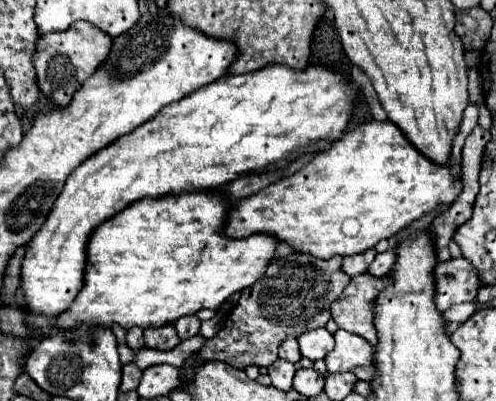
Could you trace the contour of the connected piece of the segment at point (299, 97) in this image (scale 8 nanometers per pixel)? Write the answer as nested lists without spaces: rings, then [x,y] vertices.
[[[268,65],[246,75],[220,77],[218,81],[198,89],[196,93],[164,107],[154,119],[142,123],[128,135],[122,135],[108,147],[100,149],[80,167],[76,167],[74,173],[66,179],[64,189],[54,201],[44,225],[26,245],[20,275],[20,289],[24,291],[24,299],[28,303],[24,307],[24,313],[30,317],[42,315],[48,319],[58,319],[74,303],[84,285],[86,249],[90,235],[98,225],[114,217],[126,205],[142,197],[162,197],[178,195],[182,191],[214,189],[246,173],[274,171],[278,167],[286,167],[302,153],[326,149],[332,141],[340,139],[342,131],[346,129],[356,93],[358,87],[354,83],[348,83],[346,79],[342,79],[342,75],[324,67],[294,71],[282,65]]]

